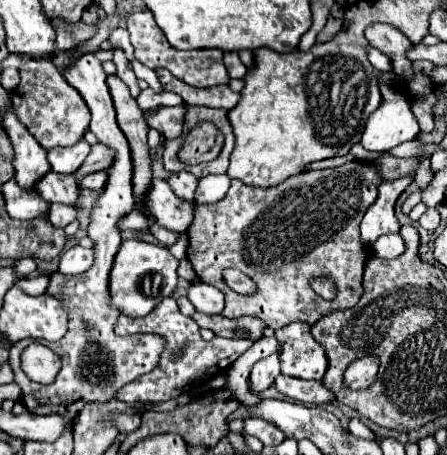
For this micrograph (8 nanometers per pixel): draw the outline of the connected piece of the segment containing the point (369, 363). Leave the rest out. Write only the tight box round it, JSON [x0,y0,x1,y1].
[344,355,380,389]

